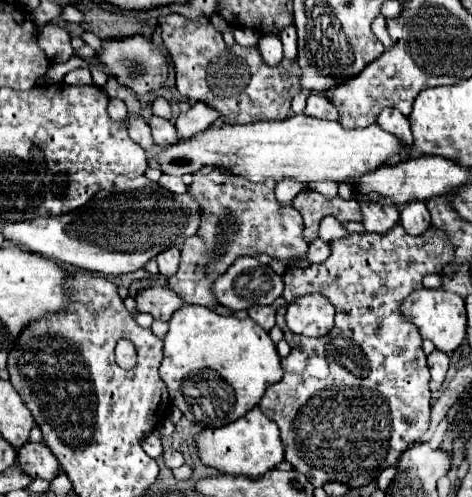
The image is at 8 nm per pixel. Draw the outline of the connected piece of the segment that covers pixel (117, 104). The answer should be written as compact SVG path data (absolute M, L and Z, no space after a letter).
M111 100L109 102L109 116L113 120L123 120L127 116L127 106L123 100Z

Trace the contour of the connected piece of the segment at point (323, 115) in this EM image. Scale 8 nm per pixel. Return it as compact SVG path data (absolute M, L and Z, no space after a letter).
M313 92L307 98L307 106L305 106L303 114L313 116L313 118L321 118L321 120L337 120L337 116L339 116L335 106L325 96L321 96L317 92Z

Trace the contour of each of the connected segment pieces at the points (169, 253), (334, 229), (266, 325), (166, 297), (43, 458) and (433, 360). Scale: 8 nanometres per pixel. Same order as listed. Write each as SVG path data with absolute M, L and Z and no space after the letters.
M169 248L165 252L161 252L161 256L157 256L157 266L159 266L159 274L163 276L173 276L177 272L177 266L179 266L179 248Z
M331 216L322 220L319 226L318 236L321 240L337 240L337 238L347 236L347 234L349 232L343 229L341 223Z
M281 300L273 302L271 306L253 306L253 308L247 310L247 314L249 314L249 318L255 320L265 332L269 332L269 330L275 326L275 312L277 312L279 306L281 306Z
M151 286L139 290L135 302L137 302L137 312L147 312L155 320L169 320L173 312L183 306L183 300L167 286Z
M27 442L17 454L17 462L19 462L21 470L25 474L29 474L31 478L53 480L57 476L57 470L59 470L57 458L43 442L41 444Z
M435 350L427 356L427 366L431 370L431 390L437 392L445 380L445 374L449 368L449 356L445 352Z

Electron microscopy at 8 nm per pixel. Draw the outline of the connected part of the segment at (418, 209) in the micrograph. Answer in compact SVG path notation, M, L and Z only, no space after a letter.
M419 200L405 204L403 210L401 210L401 226L407 230L407 234L421 236L431 226L427 206Z

